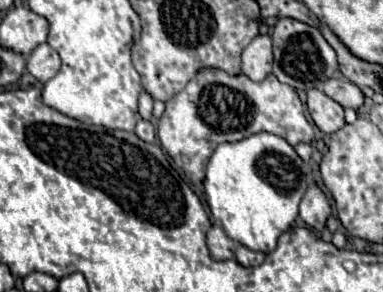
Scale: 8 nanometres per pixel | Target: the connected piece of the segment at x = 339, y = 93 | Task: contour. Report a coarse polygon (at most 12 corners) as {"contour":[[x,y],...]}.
{"contour":[[329,78],[323,92],[343,108],[357,110],[363,92],[353,82]]}

